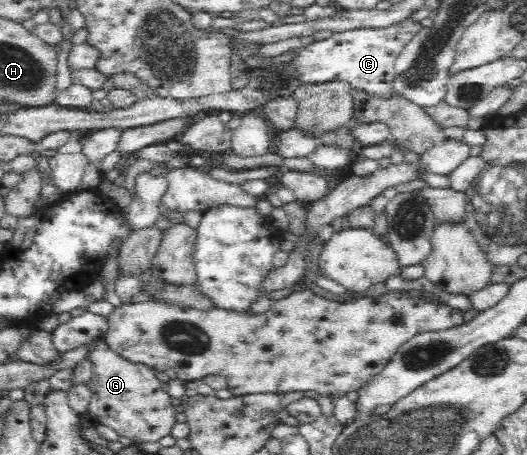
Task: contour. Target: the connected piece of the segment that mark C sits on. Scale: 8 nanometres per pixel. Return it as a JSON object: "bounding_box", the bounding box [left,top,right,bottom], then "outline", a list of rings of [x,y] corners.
{"bounding_box":[291,16,422,98],"outline":[[[409,16],[389,26],[333,33],[328,39],[297,50],[299,56],[292,60],[291,64],[296,66],[300,80],[304,84],[342,81],[348,83],[351,89],[380,98],[389,98],[393,94],[395,58],[401,54],[405,43],[408,43],[422,28],[421,21],[415,21]]]}

